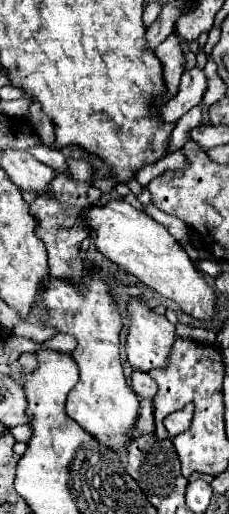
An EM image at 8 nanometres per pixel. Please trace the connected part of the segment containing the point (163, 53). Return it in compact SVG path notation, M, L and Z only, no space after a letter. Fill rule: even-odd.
M171 33L169 39L165 39L161 45L157 45L155 55L163 63L163 77L165 77L165 85L167 85L165 97L171 99L177 93L181 73L185 71L185 57L183 57L183 51L181 51L179 37L175 33Z

